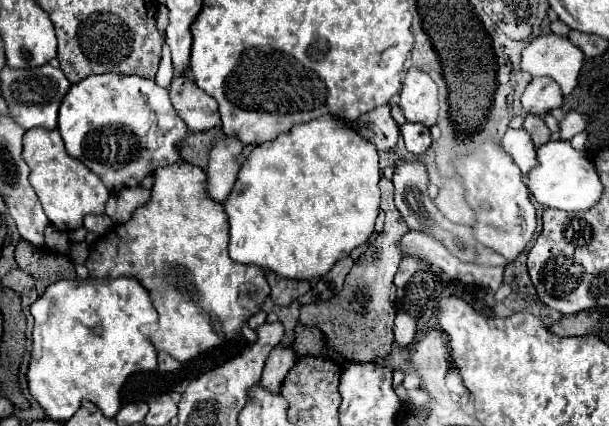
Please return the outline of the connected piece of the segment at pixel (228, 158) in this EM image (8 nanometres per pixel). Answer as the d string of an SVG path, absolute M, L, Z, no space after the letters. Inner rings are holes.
M225 138L215 144L211 150L209 170L207 170L207 190L213 200L225 202L239 172L239 164L235 162L235 156L239 156L243 150L243 144L235 138Z

